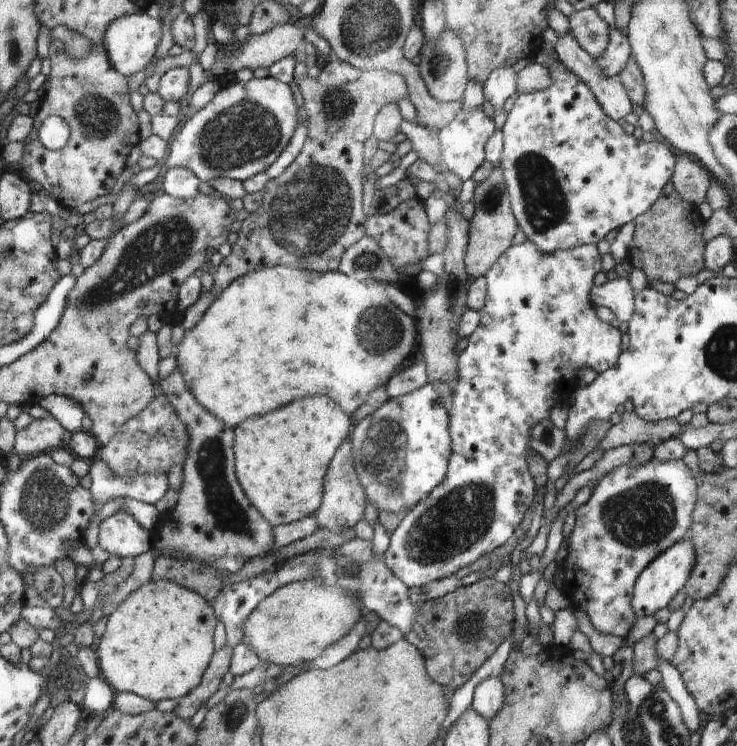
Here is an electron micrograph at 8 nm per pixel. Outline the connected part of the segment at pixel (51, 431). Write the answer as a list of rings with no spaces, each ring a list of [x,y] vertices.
[[[52,415],[33,419],[32,423],[15,434],[15,450],[26,458],[52,452],[63,441],[65,428]]]

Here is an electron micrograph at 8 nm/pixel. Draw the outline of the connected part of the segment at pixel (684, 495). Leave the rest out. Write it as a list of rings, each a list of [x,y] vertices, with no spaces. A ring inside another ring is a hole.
[[[628,456],[623,465],[612,469],[595,484],[588,501],[576,509],[568,554],[561,566],[561,591],[568,598],[570,606],[586,612],[598,632],[614,634],[623,639],[629,634],[635,613],[630,606],[630,590],[647,564],[676,541],[684,540],[682,536],[693,524],[697,493],[696,481],[682,459],[662,461],[653,456],[647,462],[640,463],[633,456]]]

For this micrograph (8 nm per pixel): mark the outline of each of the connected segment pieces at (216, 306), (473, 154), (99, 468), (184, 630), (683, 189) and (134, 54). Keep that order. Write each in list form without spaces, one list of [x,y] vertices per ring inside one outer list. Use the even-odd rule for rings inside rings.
[[[276,265],[250,272],[232,282],[224,292],[214,299],[204,318],[198,321],[193,329],[185,331],[173,354],[177,360],[177,368],[188,380],[189,389],[198,398],[198,402],[214,416],[222,419],[222,422],[236,428],[248,416],[260,416],[260,414],[272,412],[272,410],[292,402],[292,398],[304,398],[304,396],[314,396],[314,394],[326,394],[326,396],[334,398],[334,402],[338,402],[338,406],[342,406],[342,410],[346,410],[346,414],[352,414],[360,404],[366,402],[366,398],[372,390],[386,386],[386,380],[392,378],[396,373],[396,364],[410,354],[414,340],[416,340],[416,332],[414,332],[412,320],[391,301],[384,284],[366,285],[365,282],[351,279],[340,271],[324,273],[309,271],[305,268],[295,269]]]
[[[482,107],[471,111],[460,110],[456,120],[435,132],[440,149],[438,162],[433,164],[435,171],[441,174],[454,175],[462,182],[470,179],[472,174],[476,172],[476,168],[485,162],[485,144],[494,131],[493,118],[488,117]]]
[[[96,460],[90,465],[90,490],[96,502],[96,512],[109,501],[116,498],[134,499],[149,505],[158,502],[169,489],[167,475],[162,473],[144,473],[133,477],[114,474],[109,465]]]
[[[151,579],[128,595],[109,615],[105,632],[94,649],[100,667],[100,676],[115,692],[128,691],[154,703],[179,699],[201,684],[206,666],[214,652],[214,628],[218,624],[215,610],[197,591],[177,582]]]
[[[688,155],[676,157],[676,172],[672,176],[675,191],[689,203],[699,205],[706,201],[706,191],[709,189],[711,177],[707,170],[690,160]]]
[[[132,13],[116,18],[110,24],[110,34],[106,34],[106,42],[110,42],[110,62],[122,70],[122,74],[129,77],[134,72],[140,71],[144,64],[148,64],[154,56],[154,50],[158,48],[162,34],[162,22],[144,13]]]

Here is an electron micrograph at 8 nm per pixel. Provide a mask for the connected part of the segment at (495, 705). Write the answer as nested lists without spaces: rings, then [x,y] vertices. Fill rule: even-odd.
[[[488,676],[477,684],[473,692],[471,708],[478,711],[485,719],[498,714],[504,702],[504,685],[498,676]]]

